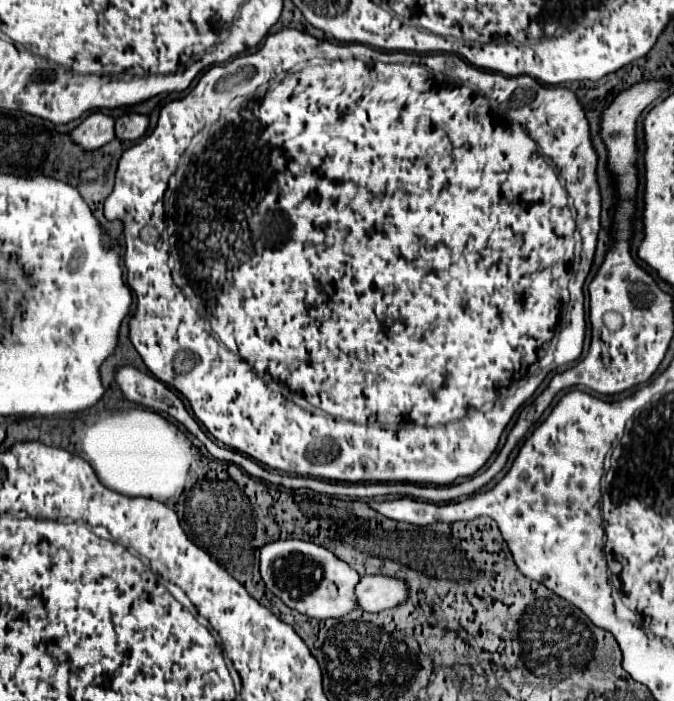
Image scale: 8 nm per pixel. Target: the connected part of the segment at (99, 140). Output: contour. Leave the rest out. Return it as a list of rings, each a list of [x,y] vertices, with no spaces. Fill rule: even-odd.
[[[93,112],[71,132],[71,138],[85,150],[101,148],[115,138],[115,118],[103,112]]]

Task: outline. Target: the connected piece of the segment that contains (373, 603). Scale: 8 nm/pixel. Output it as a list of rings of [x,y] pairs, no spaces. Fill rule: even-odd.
[[[363,576],[355,588],[359,606],[367,612],[395,608],[409,598],[409,584],[389,576]]]

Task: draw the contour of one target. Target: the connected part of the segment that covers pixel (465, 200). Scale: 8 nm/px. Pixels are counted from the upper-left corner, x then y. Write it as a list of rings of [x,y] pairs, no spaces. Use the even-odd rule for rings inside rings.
[[[291,28],[271,32],[271,34],[267,34],[263,46],[257,52],[237,56],[235,60],[231,60],[227,64],[217,64],[217,66],[209,68],[199,78],[195,88],[189,90],[189,94],[165,104],[161,108],[157,128],[149,136],[145,136],[139,144],[125,150],[119,158],[115,188],[113,188],[111,196],[105,200],[105,218],[107,220],[123,220],[123,224],[125,224],[125,256],[123,256],[123,260],[127,266],[127,284],[137,296],[137,312],[129,322],[129,338],[131,338],[135,350],[141,354],[145,366],[151,370],[151,374],[155,374],[161,382],[173,386],[179,394],[183,394],[189,400],[193,414],[201,420],[201,424],[221,444],[233,448],[233,450],[239,450],[239,452],[259,460],[261,464],[273,468],[273,470],[281,470],[287,474],[299,474],[299,476],[325,478],[325,480],[339,480],[339,482],[451,484],[457,478],[473,476],[489,460],[489,456],[497,448],[497,442],[499,442],[503,428],[513,418],[515,410],[527,398],[533,396],[533,392],[539,388],[539,384],[545,380],[545,376],[553,370],[553,336],[559,334],[559,340],[555,344],[555,368],[565,366],[581,356],[583,340],[585,340],[583,300],[575,300],[573,318],[565,328],[563,328],[561,312],[569,304],[567,282],[571,276],[569,262],[573,258],[573,248],[575,248],[575,240],[573,240],[575,228],[581,234],[581,262],[587,264],[583,268],[583,280],[591,268],[593,254],[595,254],[597,232],[599,232],[599,214],[601,214],[601,196],[599,196],[595,170],[597,170],[597,154],[591,146],[589,124],[587,124],[585,112],[583,112],[581,104],[577,102],[575,94],[567,88],[545,88],[529,76],[507,78],[507,76],[493,74],[493,72],[481,72],[455,54],[421,54],[419,56],[419,54],[405,54],[405,52],[375,52],[365,44],[319,42],[313,36],[309,36],[301,30],[291,30]],[[149,164],[157,164],[157,166],[153,170],[149,170]]]

